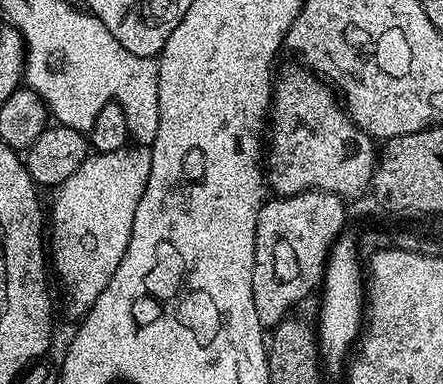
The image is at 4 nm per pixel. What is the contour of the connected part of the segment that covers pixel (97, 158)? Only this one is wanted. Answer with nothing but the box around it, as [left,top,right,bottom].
[49,144,151,319]

